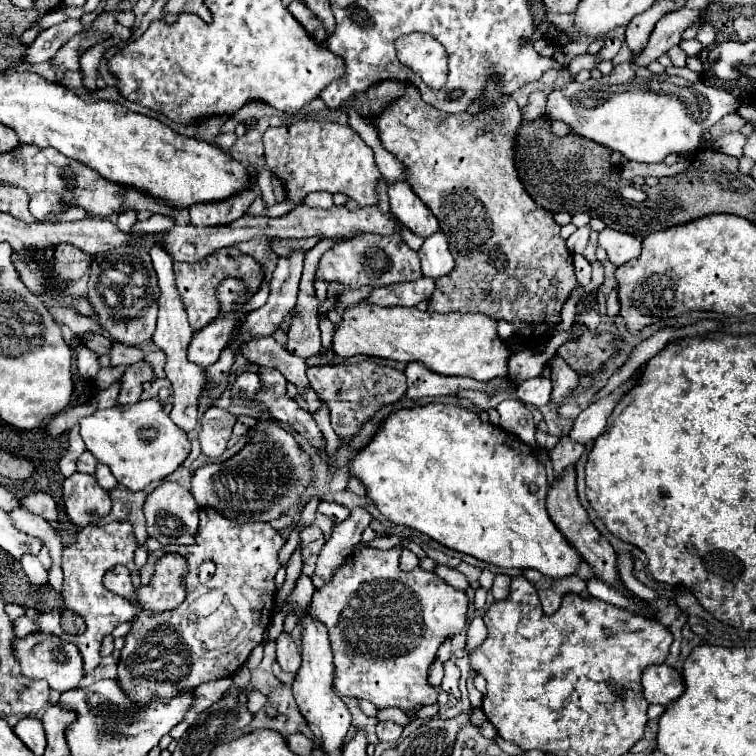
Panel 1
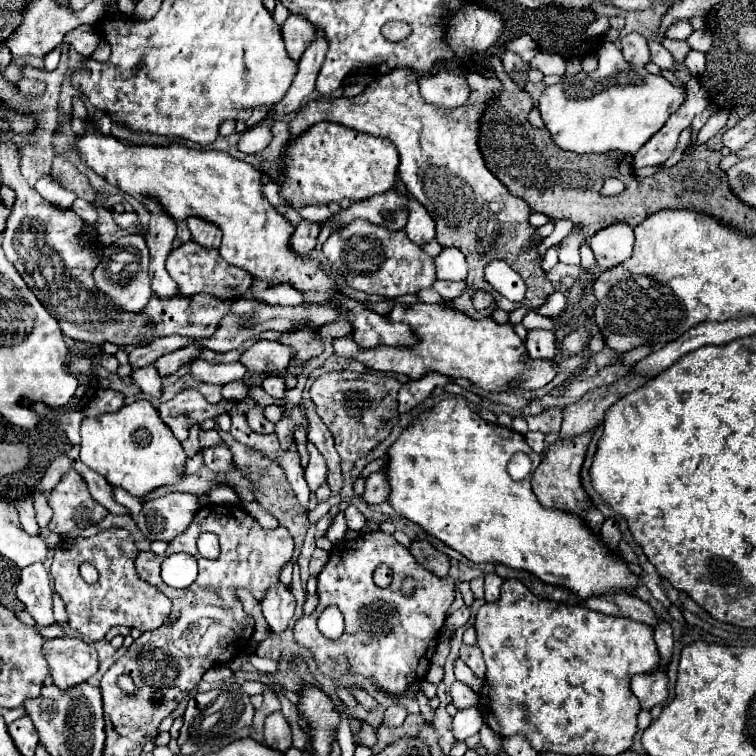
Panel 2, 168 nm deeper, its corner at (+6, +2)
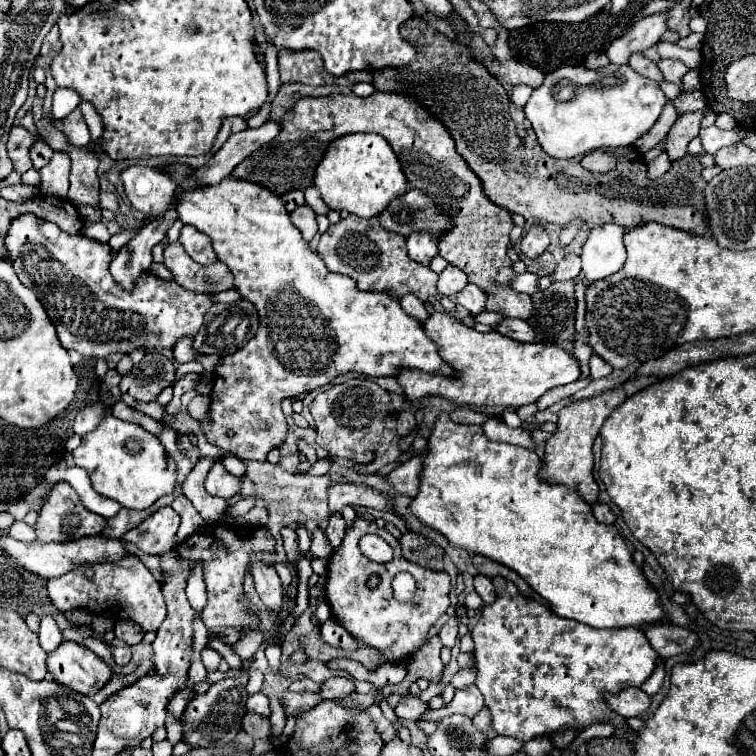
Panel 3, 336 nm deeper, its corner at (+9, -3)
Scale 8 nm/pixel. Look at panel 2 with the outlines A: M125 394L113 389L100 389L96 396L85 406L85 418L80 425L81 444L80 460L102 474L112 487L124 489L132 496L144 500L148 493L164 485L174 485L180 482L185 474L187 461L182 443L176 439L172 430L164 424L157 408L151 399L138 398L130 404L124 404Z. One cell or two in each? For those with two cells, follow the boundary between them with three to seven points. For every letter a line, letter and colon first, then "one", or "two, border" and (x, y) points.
A: two, border (124, 405), (116, 411), (104, 412), (98, 415), (87, 415), (85, 417)

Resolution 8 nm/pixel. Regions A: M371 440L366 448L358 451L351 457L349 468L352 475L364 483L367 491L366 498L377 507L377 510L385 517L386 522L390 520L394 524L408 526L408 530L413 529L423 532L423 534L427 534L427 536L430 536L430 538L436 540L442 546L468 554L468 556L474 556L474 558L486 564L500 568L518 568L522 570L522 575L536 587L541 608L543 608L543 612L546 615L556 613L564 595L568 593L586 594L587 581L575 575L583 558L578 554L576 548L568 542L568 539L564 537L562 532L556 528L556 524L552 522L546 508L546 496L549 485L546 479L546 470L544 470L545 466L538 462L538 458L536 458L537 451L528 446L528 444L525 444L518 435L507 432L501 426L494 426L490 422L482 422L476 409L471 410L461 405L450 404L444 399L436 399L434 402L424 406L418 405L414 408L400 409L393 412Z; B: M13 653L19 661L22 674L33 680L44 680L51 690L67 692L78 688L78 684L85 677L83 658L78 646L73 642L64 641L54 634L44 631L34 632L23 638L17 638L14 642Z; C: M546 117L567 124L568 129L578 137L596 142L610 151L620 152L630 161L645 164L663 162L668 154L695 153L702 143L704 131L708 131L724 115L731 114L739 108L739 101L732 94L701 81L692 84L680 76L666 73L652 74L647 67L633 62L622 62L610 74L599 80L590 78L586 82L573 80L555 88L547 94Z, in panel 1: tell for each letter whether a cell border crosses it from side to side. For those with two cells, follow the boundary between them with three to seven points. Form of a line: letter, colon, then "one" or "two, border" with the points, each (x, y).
A: two, border (522, 571), (525, 568), (535, 569), (553, 578), (574, 575)
B: one
C: one

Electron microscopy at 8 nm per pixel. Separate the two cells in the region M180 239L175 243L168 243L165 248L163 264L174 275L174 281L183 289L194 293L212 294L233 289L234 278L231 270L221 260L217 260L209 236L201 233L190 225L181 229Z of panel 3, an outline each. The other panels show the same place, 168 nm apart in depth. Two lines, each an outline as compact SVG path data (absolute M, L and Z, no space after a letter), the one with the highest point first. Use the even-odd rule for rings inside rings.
M184 225L180 232L178 241L195 262L205 266L217 261L209 236L190 225Z
M178 240L168 243L164 254L163 264L172 272L177 285L181 285L183 289L202 294L233 289L233 273L221 260L203 266L187 254Z

